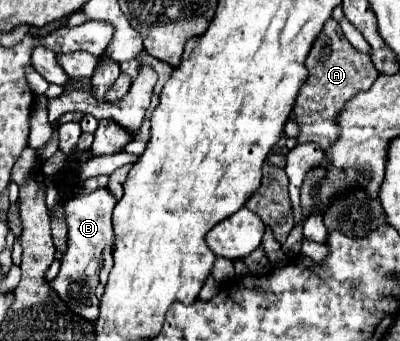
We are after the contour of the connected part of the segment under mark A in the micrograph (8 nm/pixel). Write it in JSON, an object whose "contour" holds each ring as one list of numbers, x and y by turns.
{"contour":[[330,18,324,24,324,30,314,40,312,50,306,56,306,68,308,68,308,80,302,84,302,88,296,96,296,104,292,106,292,120,300,128,300,132,296,136,296,144,314,142,322,150,326,150,336,142,336,136,340,132,340,128,336,124,338,112,344,108,344,104,352,96,356,96,358,92,366,92,378,78,378,72,372,66,370,56,356,50,344,38,342,28,334,18]]}

